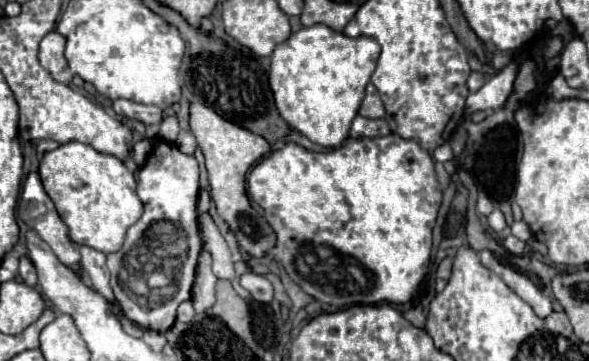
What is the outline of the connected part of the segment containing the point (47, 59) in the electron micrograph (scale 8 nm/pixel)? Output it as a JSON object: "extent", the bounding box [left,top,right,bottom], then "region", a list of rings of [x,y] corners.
{"extent":[39,32,71,84],"region":[[[49,32],[43,40],[41,40],[41,46],[39,46],[39,62],[45,70],[51,72],[51,76],[57,80],[57,82],[63,82],[63,84],[71,84],[71,70],[67,66],[67,60],[65,60],[65,36],[61,36],[59,32]]]}

